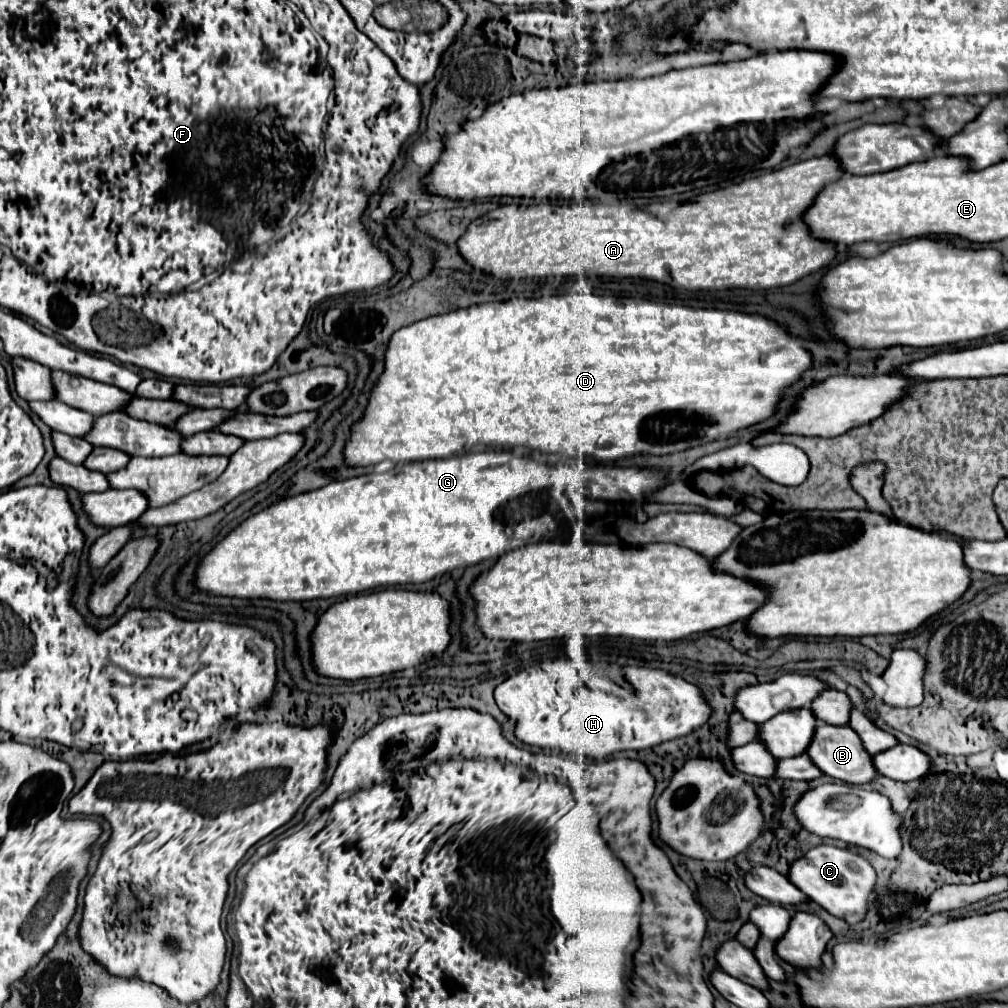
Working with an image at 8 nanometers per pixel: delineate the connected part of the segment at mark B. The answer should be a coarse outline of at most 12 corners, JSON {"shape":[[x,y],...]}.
{"shape":[[819,723],[807,749],[829,777],[851,785],[879,773],[851,727]]}

